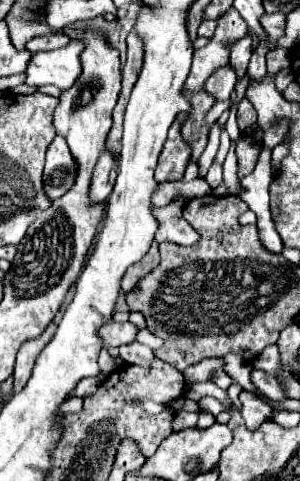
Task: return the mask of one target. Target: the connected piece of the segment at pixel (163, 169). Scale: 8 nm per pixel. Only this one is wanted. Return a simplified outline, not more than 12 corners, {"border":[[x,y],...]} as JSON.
{"border":[[177,115],[161,149],[155,179],[159,183],[183,179],[189,145],[181,137]]}

